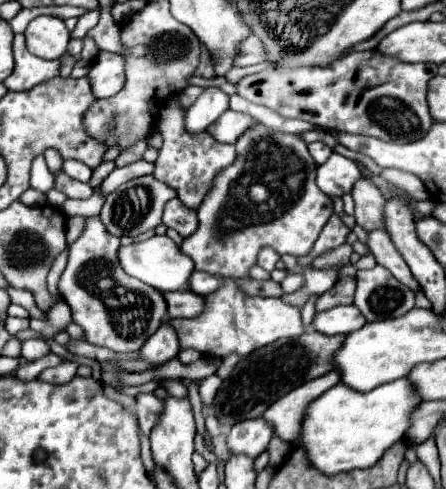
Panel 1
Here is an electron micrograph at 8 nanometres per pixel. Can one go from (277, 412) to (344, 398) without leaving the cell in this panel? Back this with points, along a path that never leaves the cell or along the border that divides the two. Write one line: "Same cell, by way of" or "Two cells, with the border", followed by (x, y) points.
Two cells, with the border (297, 442), (298, 435), (300, 434), (301, 420), (303, 419), (307, 404), (316, 400), (329, 388), (340, 383)

